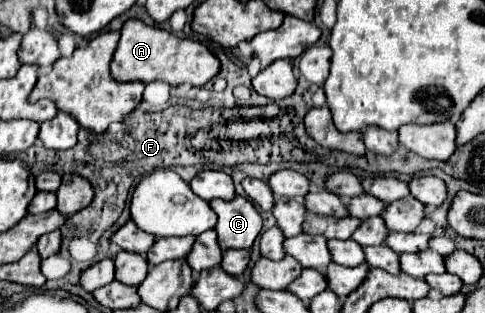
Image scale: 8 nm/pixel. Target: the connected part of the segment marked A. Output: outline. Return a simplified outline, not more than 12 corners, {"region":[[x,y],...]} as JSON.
{"region":[[128,19],[116,81],[202,87],[220,61],[198,41]]}

